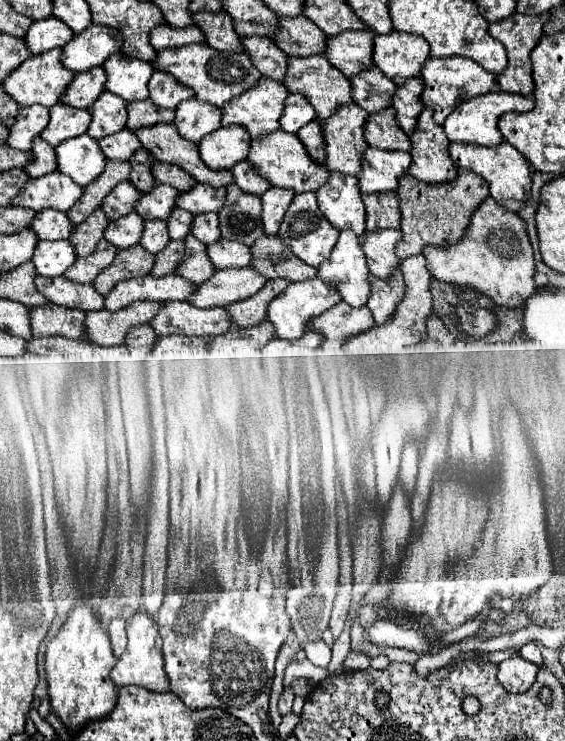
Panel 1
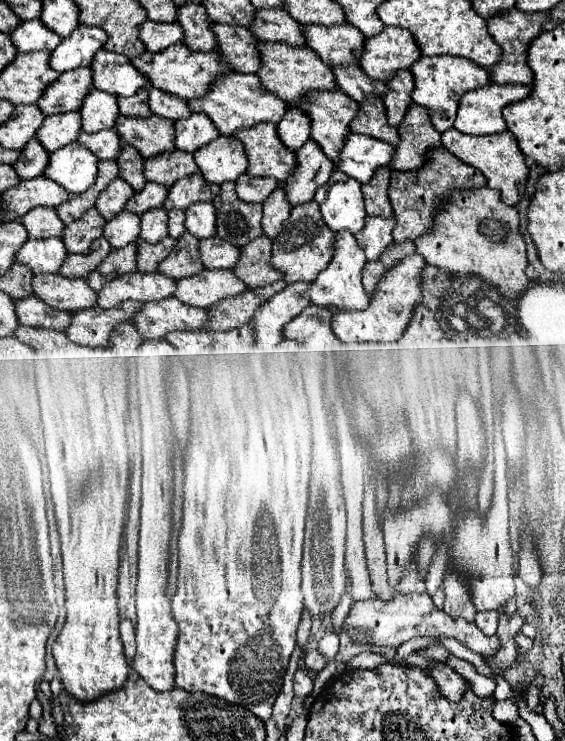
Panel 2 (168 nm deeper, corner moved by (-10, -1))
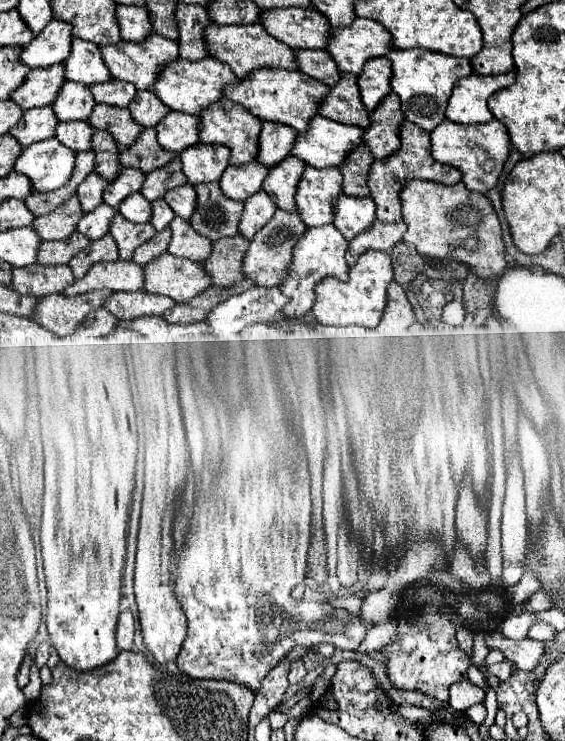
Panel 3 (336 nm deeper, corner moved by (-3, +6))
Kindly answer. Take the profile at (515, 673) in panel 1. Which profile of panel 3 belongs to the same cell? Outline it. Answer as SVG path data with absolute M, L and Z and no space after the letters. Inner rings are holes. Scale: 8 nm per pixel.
M479 703L479 705L469 707L469 709L465 711L465 715L471 719L471 723L473 723L473 725L481 725L481 723L485 721L487 711L485 711L485 705L483 705L483 703Z

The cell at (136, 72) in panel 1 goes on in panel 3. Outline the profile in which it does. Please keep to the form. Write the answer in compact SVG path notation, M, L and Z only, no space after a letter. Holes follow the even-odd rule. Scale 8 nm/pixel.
M73 39L71 41L71 53L65 59L65 79L75 81L81 85L93 85L109 81L109 69L105 67L99 47L91 41Z

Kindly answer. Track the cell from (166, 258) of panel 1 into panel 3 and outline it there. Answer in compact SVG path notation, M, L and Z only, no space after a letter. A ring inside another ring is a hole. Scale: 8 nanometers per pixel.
M117 215L113 217L113 225L109 229L109 233L113 235L113 239L117 241L117 247L119 247L119 257L121 259L131 259L133 251L143 245L145 241L149 241L157 231L153 229L153 225L147 225L147 223L131 223L127 221L125 217Z

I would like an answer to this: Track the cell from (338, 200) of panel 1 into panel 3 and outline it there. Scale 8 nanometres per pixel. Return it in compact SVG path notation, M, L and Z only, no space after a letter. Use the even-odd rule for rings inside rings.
M307 167L297 183L295 203L301 221L307 227L333 221L333 201L343 193L339 169Z

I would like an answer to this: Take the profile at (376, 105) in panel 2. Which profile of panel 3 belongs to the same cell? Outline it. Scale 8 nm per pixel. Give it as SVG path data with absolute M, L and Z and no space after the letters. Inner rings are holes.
M343 73L335 85L329 87L329 97L321 101L319 115L345 123L345 125L357 125L357 127L367 127L369 125L369 113L365 111L357 87L357 75L353 73Z

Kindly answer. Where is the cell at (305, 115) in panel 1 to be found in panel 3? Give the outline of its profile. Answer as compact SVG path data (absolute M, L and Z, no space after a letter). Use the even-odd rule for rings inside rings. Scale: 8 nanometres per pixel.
M263 123L261 135L259 135L259 153L257 161L265 167L273 167L279 161L283 161L289 155L289 149L293 147L297 131L293 127L281 125L281 123Z

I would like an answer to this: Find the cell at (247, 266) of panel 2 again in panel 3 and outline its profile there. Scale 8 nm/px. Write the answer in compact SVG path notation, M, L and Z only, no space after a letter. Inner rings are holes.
M241 235L213 241L213 251L203 261L203 267L209 273L215 287L227 287L245 279L241 273L241 261L247 247L249 239Z

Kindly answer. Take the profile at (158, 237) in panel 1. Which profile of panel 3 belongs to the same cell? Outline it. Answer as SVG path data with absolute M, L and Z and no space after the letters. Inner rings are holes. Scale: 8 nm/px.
M133 193L121 201L119 213L133 223L147 223L151 217L151 203L141 193Z

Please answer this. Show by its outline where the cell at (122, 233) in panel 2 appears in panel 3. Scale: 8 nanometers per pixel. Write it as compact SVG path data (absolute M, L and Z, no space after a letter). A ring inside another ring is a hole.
M99 205L95 211L89 211L81 217L81 221L77 223L77 233L85 235L85 237L91 237L91 239L99 239L103 235L109 233L109 223L113 219L117 211L109 205Z

